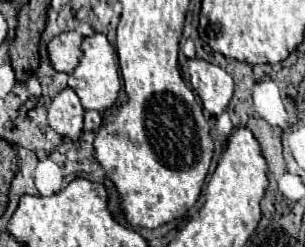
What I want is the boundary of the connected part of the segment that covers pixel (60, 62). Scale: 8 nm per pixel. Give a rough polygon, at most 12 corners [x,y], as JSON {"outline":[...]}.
{"outline":[[63,32],[47,44],[49,64],[71,74],[81,58],[81,36]]}

